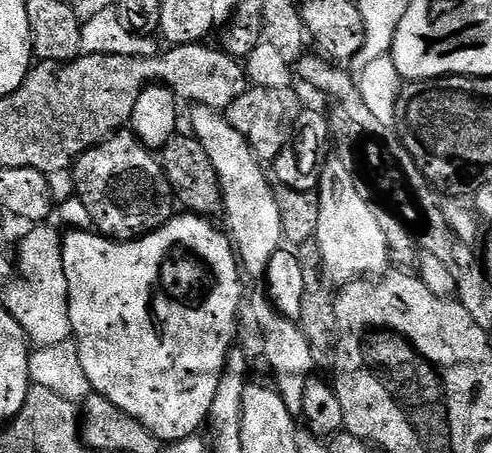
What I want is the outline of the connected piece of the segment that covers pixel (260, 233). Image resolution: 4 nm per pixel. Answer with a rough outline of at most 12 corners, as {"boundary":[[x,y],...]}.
{"boundary":[[192,105],[243,276],[284,241],[276,189],[221,110]]}

